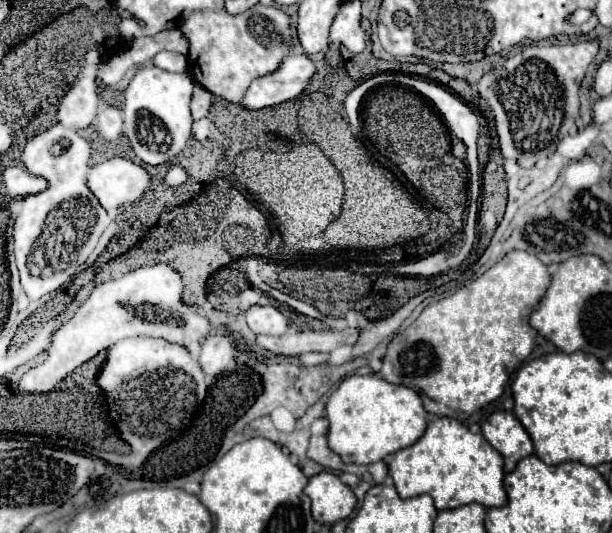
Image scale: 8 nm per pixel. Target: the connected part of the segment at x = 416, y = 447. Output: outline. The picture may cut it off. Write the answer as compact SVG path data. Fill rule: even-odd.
M437 418L427 424L425 434L413 444L393 454L389 476L401 498L429 494L437 510L459 508L463 504L483 504L485 508L505 506L503 490L503 458L481 436L453 418Z

